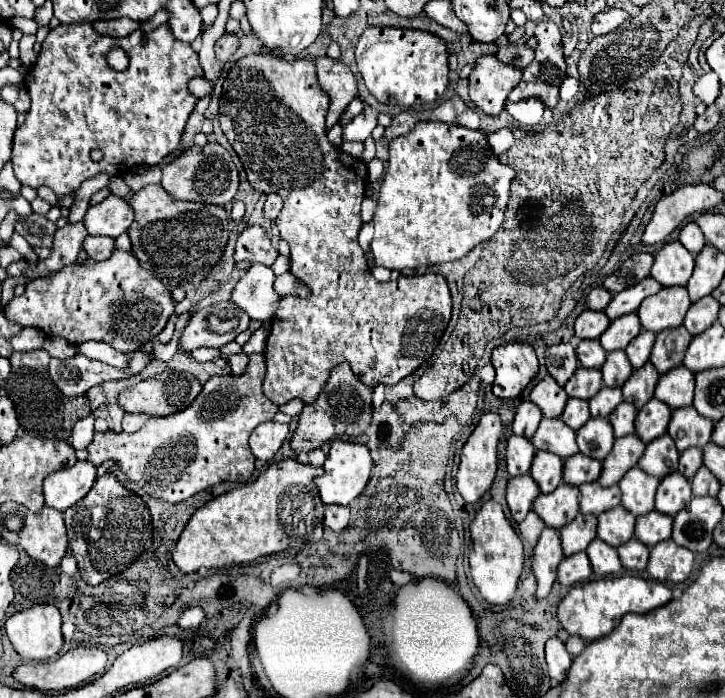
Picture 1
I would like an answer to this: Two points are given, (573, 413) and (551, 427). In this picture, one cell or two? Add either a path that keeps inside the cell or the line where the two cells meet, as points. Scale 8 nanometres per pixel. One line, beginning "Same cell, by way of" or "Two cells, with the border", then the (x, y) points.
Two cells, with the border (561, 417), (561, 419), (572, 430), (576, 431)

